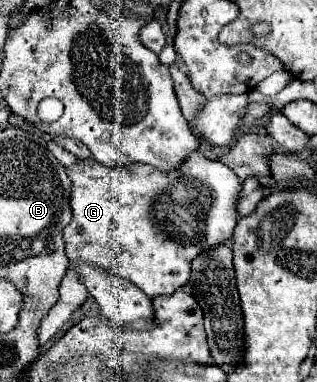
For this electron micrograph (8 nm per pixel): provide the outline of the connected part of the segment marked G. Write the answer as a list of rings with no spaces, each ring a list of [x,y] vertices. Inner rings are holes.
[[[200,152],[190,154],[186,164],[170,174],[160,174],[150,164],[128,164],[120,168],[102,166],[96,160],[78,160],[66,168],[72,180],[70,206],[72,222],[62,230],[70,266],[80,262],[100,268],[112,276],[122,276],[144,290],[150,298],[172,294],[190,278],[190,262],[214,242],[230,242],[238,222],[236,204],[240,192],[238,176],[222,162],[208,160]]]

